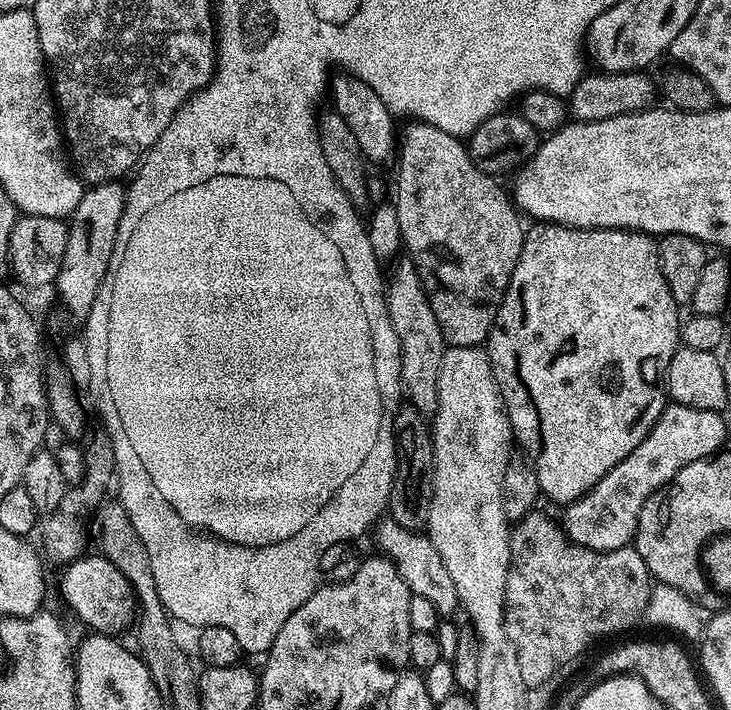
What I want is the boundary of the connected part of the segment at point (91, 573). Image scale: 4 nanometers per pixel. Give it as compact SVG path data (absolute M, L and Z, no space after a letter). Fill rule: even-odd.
M85 554L63 565L60 576L60 596L64 604L96 634L115 637L133 623L136 615L136 597L125 578L105 556Z

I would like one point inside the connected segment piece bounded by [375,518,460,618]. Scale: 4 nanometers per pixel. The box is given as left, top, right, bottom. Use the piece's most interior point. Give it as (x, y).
(419, 565)

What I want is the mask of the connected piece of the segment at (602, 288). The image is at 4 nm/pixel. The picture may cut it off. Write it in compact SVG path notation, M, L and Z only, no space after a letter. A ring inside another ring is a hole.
M536 222L531 225L524 233L524 245L522 246L522 254L520 260L516 264L514 274L508 283L508 289L504 291L504 298L500 302L500 309L496 311L496 321L492 323L492 333L489 334L486 341L486 351L492 369L496 375L496 381L500 387L500 393L504 399L504 408L508 411L510 418L510 426L512 427L512 435L515 443L524 447L523 455L530 461L532 469L538 474L538 486L541 493L545 497L548 496L554 503L559 506L567 506L573 504L579 496L585 496L595 484L603 478L607 472L614 470L614 466L618 466L618 462L622 462L622 458L626 458L626 454L630 454L630 450L634 450L634 446L638 446L638 442L642 442L642 438L646 438L646 434L654 426L654 422L659 418L666 407L666 377L668 367L670 366L670 358L674 358L677 347L680 344L680 326L682 323L681 309L676 303L676 299L670 294L670 286L666 286L666 278L662 274L662 266L660 265L660 249L657 241L653 239L647 232L634 232L623 228L570 228L566 224L550 224L547 222Z

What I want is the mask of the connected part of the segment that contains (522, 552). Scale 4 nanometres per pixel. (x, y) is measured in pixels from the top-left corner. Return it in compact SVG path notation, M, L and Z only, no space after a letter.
M533 510L511 529L510 554L512 561L504 587L504 629L514 646L514 654L518 654L522 682L526 685L546 683L563 664L582 655L599 636L624 632L645 615L654 580L635 546L609 552L583 548L565 536L557 521L555 524L540 510Z

